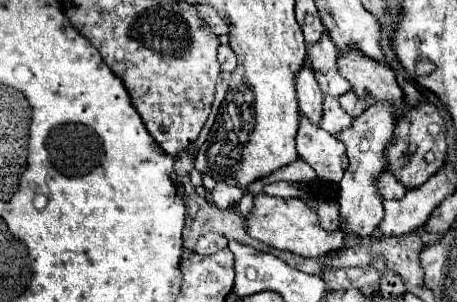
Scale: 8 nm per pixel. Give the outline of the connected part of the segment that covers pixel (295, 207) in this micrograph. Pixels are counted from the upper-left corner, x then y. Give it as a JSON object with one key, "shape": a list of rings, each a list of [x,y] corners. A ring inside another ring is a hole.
{"shape":[[[260,193],[254,197],[254,209],[244,221],[250,237],[260,239],[268,247],[290,251],[302,257],[324,257],[330,251],[336,251],[344,245],[344,233],[340,229],[336,231],[322,229],[322,225],[318,223],[318,213],[302,199],[270,197],[266,193]]]}

